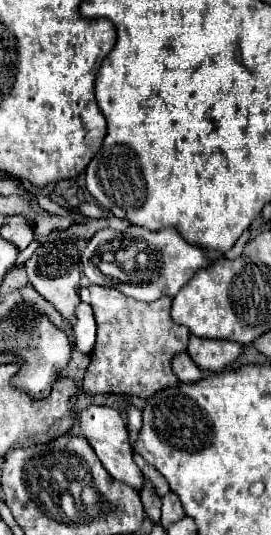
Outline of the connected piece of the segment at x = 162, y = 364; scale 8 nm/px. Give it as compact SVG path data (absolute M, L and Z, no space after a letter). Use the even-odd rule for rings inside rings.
M90 286L90 306L96 318L96 344L90 352L90 364L82 382L84 392L90 394L120 394L150 398L152 394L176 386L180 380L172 372L172 358L186 352L190 332L170 318L172 298L156 302L140 302L124 296L116 288Z

